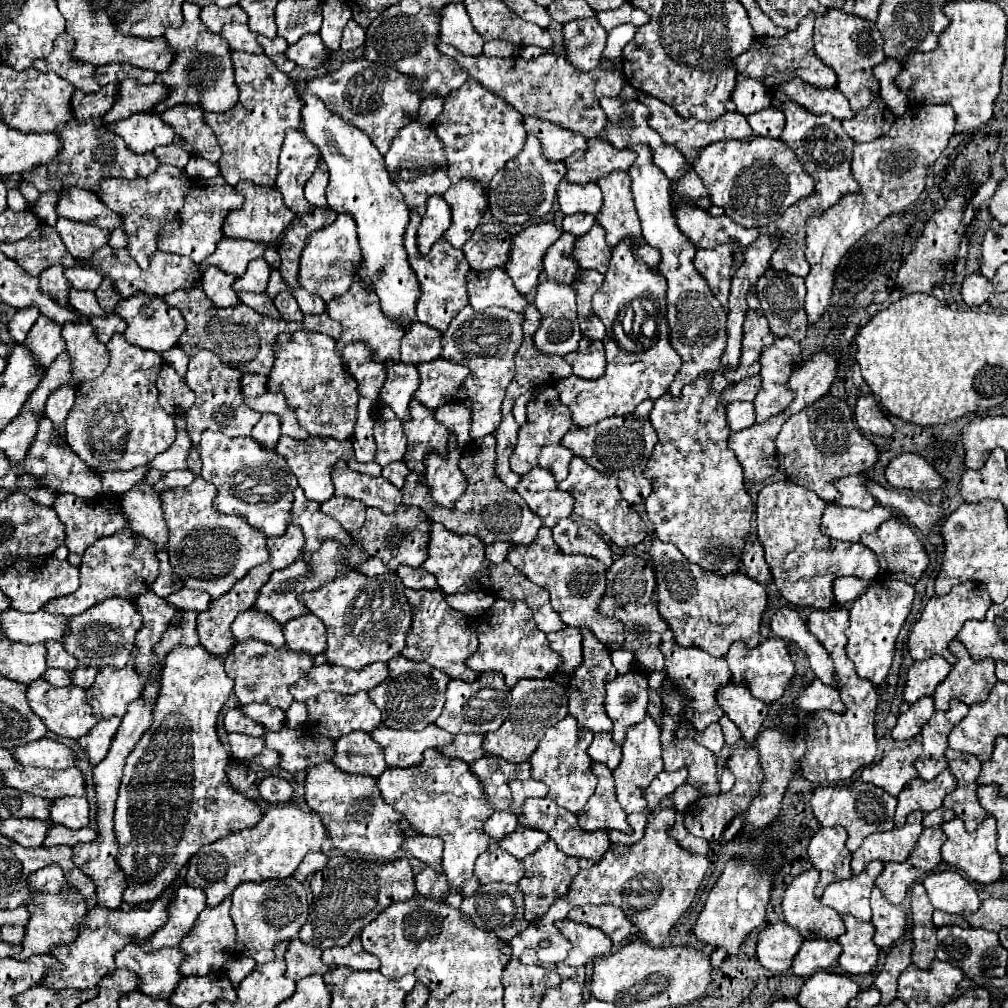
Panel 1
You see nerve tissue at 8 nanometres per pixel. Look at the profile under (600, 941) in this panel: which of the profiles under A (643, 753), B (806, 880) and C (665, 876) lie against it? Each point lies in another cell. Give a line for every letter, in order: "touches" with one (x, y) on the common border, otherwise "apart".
A: apart
B: apart
C: touches (564, 937)

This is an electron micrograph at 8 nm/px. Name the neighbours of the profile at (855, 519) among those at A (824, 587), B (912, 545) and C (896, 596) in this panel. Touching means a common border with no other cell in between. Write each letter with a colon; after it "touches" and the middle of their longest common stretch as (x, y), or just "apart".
A: touches (827, 535)
B: touches (877, 527)
C: apart

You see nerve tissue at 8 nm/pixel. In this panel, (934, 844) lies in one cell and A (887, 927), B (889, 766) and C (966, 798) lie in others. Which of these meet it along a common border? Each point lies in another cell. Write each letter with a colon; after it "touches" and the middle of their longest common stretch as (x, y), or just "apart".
A: touches (887, 898)
B: apart
C: apart

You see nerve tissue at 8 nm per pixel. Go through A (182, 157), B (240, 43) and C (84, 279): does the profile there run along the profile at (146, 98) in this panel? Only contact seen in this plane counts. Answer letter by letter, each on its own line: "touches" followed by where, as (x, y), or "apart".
A: apart
B: apart
C: apart

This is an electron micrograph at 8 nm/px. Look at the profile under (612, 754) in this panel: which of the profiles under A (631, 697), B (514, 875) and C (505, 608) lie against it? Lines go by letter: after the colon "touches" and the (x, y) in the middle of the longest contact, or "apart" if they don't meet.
A: touches (613, 739)
B: apart
C: apart

